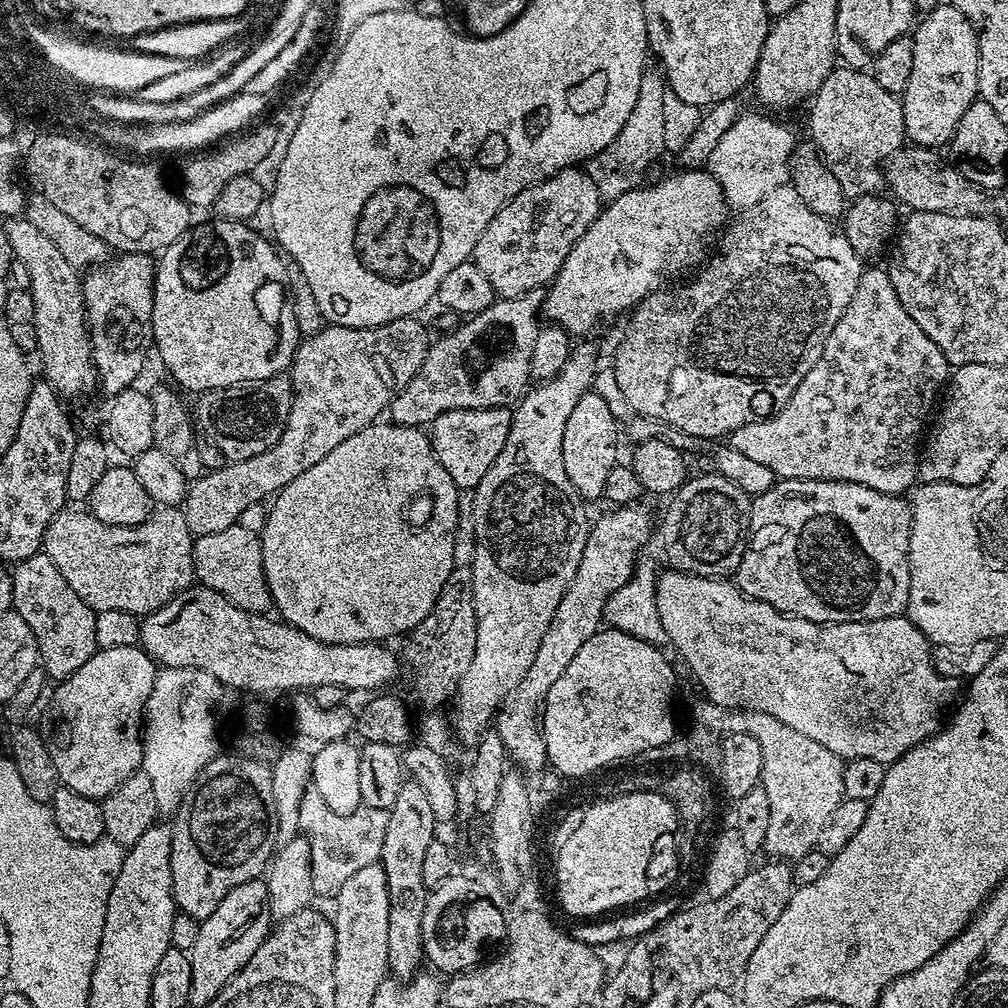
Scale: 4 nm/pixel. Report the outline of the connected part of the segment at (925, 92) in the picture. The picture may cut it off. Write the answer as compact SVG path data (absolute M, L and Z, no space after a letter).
M951 2L940 3L921 20L911 33L914 67L902 94L904 130L913 145L936 150L951 141L962 114L978 99L978 38L976 27Z

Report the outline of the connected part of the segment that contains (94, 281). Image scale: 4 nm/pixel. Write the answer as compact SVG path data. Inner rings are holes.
M147 252L113 255L85 271L84 313L88 315L88 333L92 336L92 360L96 364L98 388L108 398L137 383L140 371L153 351L152 287L156 285L157 261Z

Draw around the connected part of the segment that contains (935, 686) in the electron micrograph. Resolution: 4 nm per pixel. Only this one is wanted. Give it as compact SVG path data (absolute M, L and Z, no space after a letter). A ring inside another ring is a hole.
M675 570L667 571L658 576L656 585L656 601L658 612L663 620L665 635L670 640L672 638L677 650L680 651L681 658L688 663L689 670L696 675L697 682L704 687L703 695L718 706L749 708L755 712L770 714L778 718L778 722L786 722L786 726L794 726L798 734L806 734L806 738L814 738L814 742L826 746L826 750L830 750L845 762L854 758L874 758L874 762L885 766L893 764L903 752L910 750L920 741L928 739L941 727L940 715L944 711L945 713L949 711L948 703L951 702L958 684L957 681L950 680L947 676L940 676L938 670L934 670L933 645L916 629L914 622L909 620L907 615L891 616L881 620L863 620L862 622L815 624L797 616L787 616L786 613L779 612L777 608L766 602L750 598L745 592L740 591L731 579L695 576L689 572Z

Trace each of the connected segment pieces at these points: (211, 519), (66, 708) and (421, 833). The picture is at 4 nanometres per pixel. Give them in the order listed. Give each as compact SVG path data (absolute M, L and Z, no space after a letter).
M416 316L373 328L328 324L320 332L303 337L292 356L290 414L278 442L254 458L228 462L189 483L182 511L193 537L226 530L239 521L248 506L275 497L298 474L318 466L334 446L342 446L346 438L377 423L397 392L418 374L431 345L432 338Z
M114 646L114 650L97 650L90 662L53 687L46 739L63 787L103 801L143 765L144 707L157 671L156 661L143 648Z
M407 779L402 790L398 792L392 807L389 808L389 820L386 827L386 835L384 835L384 844L379 859L379 863L386 874L386 884L388 888L389 898L389 914L388 914L388 935L386 941L386 954L388 955L387 971L395 977L397 981L407 982L417 975L421 969L420 964L425 963L424 947L422 946L422 912L425 910L425 898L428 893L422 876L422 864L428 846L435 839L436 832L434 826L437 827L438 821L430 807L430 800L426 796L426 792L422 790L419 783L413 779Z

